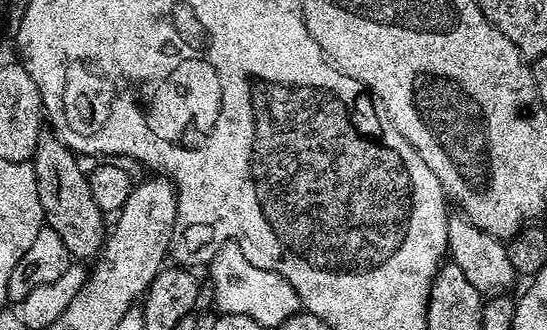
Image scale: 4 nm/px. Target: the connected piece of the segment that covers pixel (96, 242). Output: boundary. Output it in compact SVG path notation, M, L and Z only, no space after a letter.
M46 130L41 133L36 142L36 150L32 161L36 174L36 194L40 194L40 206L45 227L56 230L60 238L64 238L64 246L68 246L71 257L78 262L93 261L101 253L103 243L108 235L108 224L105 224L104 214L100 206L96 206L96 198L92 198L87 169L82 169L79 157L59 142L53 132Z

